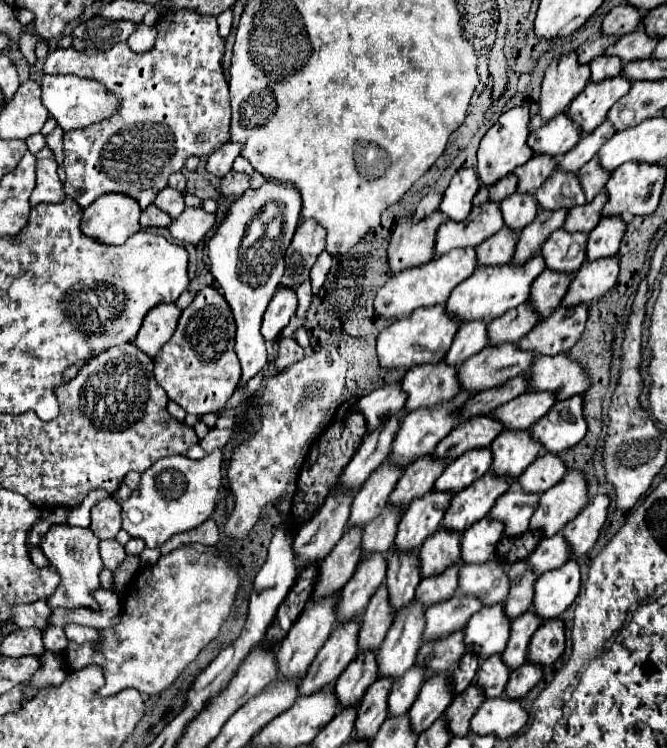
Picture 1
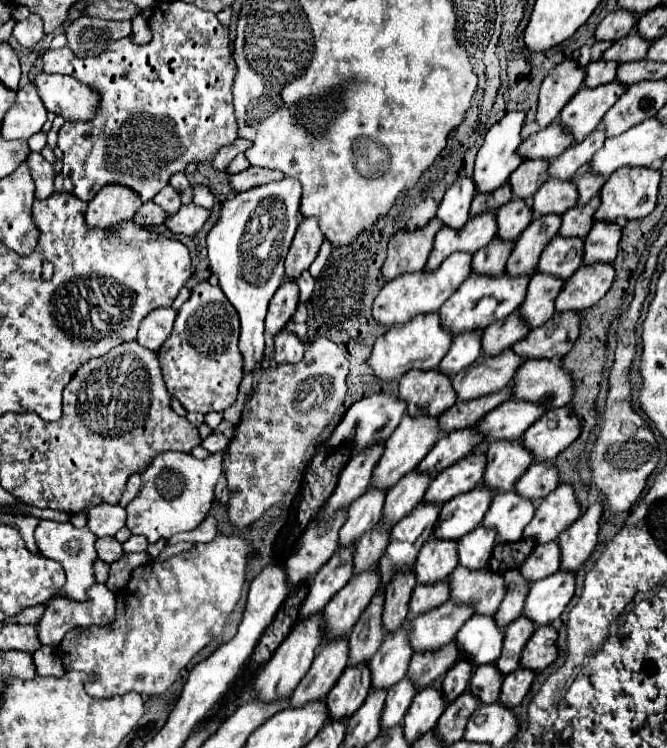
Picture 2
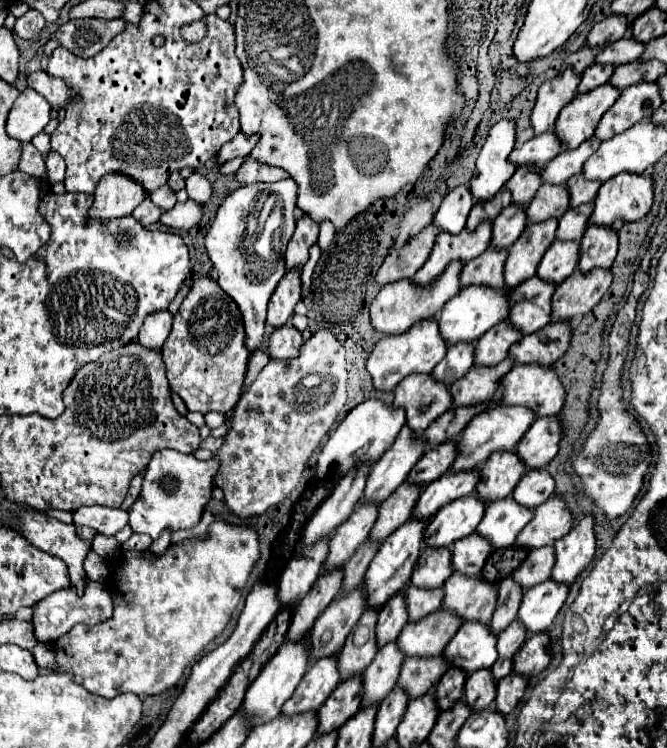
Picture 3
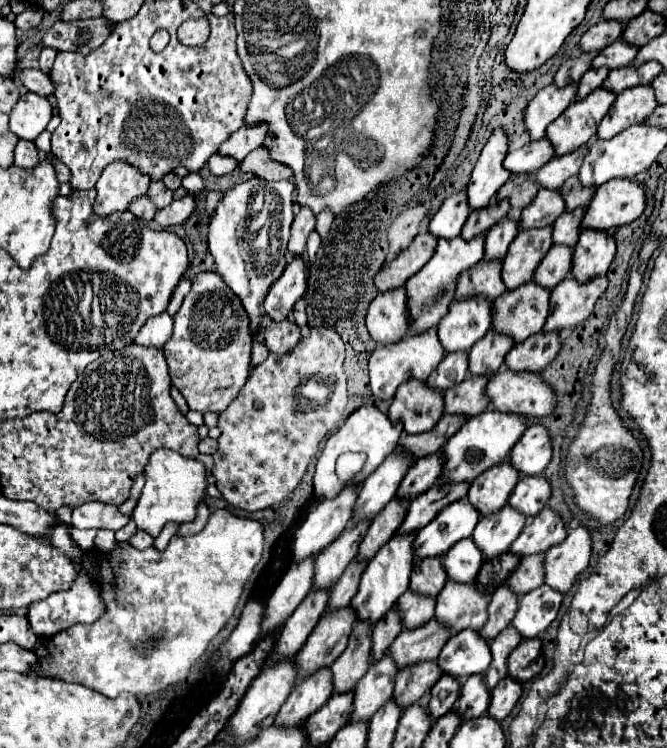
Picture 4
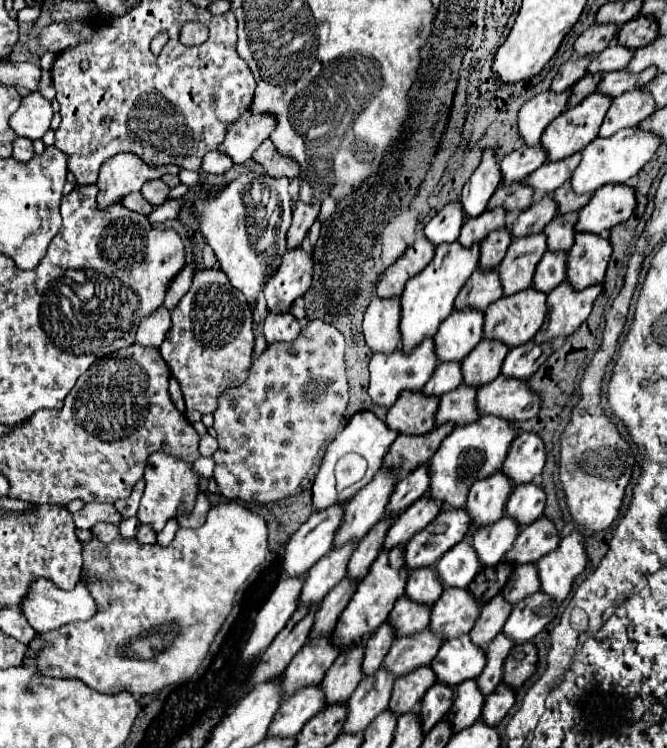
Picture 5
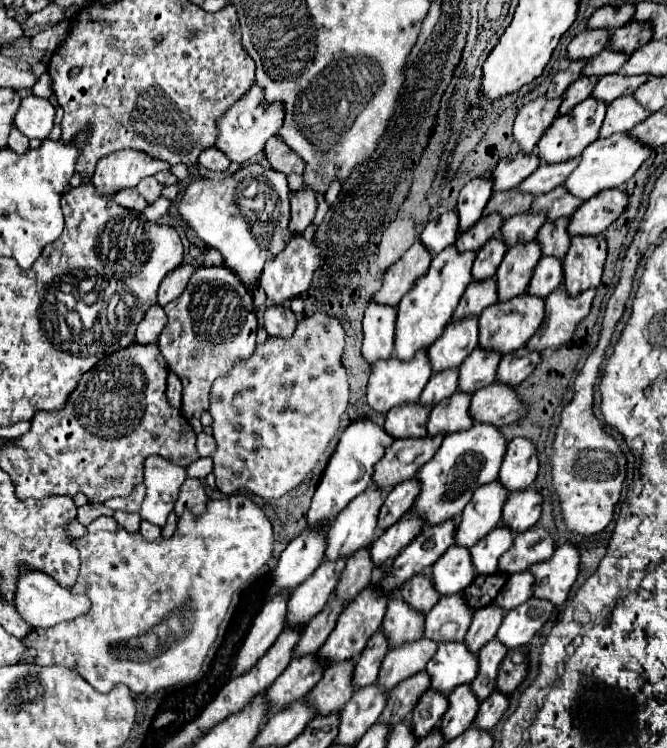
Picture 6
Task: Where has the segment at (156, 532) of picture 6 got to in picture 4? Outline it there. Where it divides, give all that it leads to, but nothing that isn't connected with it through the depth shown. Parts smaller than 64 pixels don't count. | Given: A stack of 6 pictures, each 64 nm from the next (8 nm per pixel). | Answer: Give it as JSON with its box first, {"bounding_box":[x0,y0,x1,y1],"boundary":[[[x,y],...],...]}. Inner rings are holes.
{"bounding_box":[128,530,154,550],"boundary":[[[138,530],[138,532],[128,540],[128,544],[130,544],[130,546],[134,546],[136,550],[150,548],[150,546],[152,546],[152,542],[154,542],[154,538],[152,538],[150,534],[144,534],[142,530]]]}

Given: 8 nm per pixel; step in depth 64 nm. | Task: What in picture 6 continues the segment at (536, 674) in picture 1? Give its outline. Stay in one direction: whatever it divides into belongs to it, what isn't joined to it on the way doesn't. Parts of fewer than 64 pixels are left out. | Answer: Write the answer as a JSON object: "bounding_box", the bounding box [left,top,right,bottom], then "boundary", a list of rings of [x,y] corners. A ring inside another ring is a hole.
{"bounding_box":[474,690,510,730],"boundary":[[[494,690],[486,700],[482,700],[478,716],[474,720],[474,726],[484,728],[484,730],[492,730],[498,724],[498,720],[504,716],[504,712],[508,710],[508,704],[510,704],[508,694]]]}

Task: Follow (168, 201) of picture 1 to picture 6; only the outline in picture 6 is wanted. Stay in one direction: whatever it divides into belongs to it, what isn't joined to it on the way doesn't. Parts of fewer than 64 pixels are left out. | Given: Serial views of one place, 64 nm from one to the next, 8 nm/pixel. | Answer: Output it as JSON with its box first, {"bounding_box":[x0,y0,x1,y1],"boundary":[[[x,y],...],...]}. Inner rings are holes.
{"bounding_box":[138,178,164,202],"boundary":[[[144,178],[140,184],[138,184],[138,194],[140,196],[144,196],[148,202],[154,202],[154,200],[158,200],[160,196],[162,196],[162,190],[164,190],[164,186],[156,180],[156,178]]]}

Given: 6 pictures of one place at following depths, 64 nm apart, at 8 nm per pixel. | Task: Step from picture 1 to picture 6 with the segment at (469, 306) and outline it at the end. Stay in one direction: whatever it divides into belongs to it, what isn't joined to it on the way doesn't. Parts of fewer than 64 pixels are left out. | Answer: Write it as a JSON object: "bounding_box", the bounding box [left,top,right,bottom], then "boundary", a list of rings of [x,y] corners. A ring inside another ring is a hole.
{"bounding_box":[430,316,478,372],"boundary":[[[478,316],[450,320],[440,338],[430,346],[430,364],[434,372],[458,368],[464,358],[478,346]]]}

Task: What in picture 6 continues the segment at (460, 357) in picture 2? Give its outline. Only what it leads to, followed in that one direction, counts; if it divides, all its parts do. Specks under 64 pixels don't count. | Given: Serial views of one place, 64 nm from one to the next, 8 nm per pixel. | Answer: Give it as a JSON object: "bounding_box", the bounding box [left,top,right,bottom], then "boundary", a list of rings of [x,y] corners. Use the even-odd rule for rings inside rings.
{"bounding_box":[420,370,458,406],"boundary":[[[442,370],[442,372],[434,372],[432,378],[428,380],[420,402],[434,406],[440,400],[444,400],[446,396],[454,394],[458,390],[458,370]]]}

